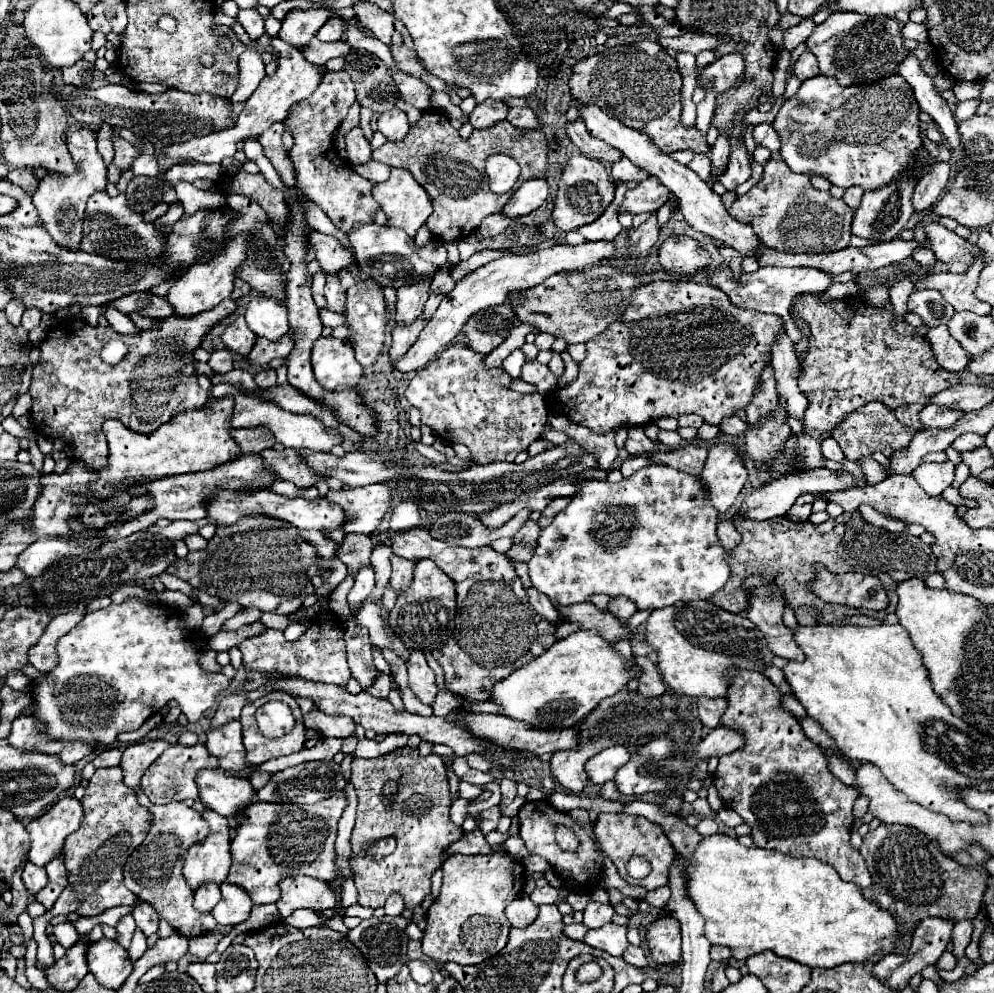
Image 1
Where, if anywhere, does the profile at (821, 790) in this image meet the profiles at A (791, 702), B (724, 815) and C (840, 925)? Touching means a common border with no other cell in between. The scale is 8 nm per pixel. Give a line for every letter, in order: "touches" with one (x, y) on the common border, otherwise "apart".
A: touches (789, 709)
B: touches (736, 813)
C: touches (811, 857)

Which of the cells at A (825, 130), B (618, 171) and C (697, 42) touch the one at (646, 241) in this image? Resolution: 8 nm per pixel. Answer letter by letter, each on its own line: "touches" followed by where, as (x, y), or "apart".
A: apart
B: apart
C: apart

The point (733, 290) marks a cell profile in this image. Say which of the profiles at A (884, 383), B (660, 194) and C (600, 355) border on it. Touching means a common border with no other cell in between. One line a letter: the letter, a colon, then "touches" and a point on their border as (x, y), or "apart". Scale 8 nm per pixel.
A: touches (796, 296)
B: apart
C: touches (745, 307)

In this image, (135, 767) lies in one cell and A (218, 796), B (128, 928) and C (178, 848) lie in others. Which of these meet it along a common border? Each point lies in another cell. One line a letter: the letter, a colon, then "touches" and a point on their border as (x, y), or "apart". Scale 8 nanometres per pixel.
A: apart
B: apart
C: apart

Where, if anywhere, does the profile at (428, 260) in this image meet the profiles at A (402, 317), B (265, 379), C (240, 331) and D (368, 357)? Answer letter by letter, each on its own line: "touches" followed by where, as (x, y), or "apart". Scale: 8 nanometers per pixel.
A: touches (414, 284)
B: apart
C: apart
D: touches (375, 281)

